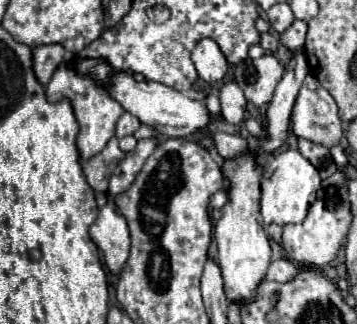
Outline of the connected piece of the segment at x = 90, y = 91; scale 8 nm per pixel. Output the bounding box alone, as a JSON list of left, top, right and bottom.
[45,62,123,160]

